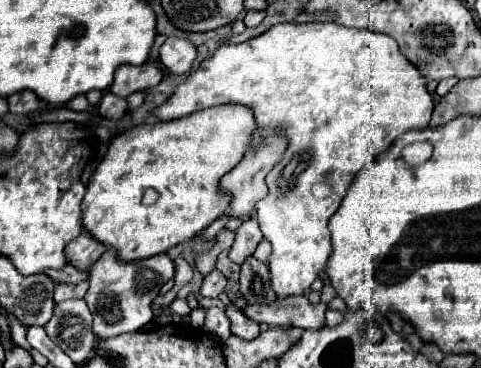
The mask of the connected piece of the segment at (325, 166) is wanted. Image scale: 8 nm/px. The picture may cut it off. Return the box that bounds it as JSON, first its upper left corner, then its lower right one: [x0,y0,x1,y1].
[153,22,433,298]

